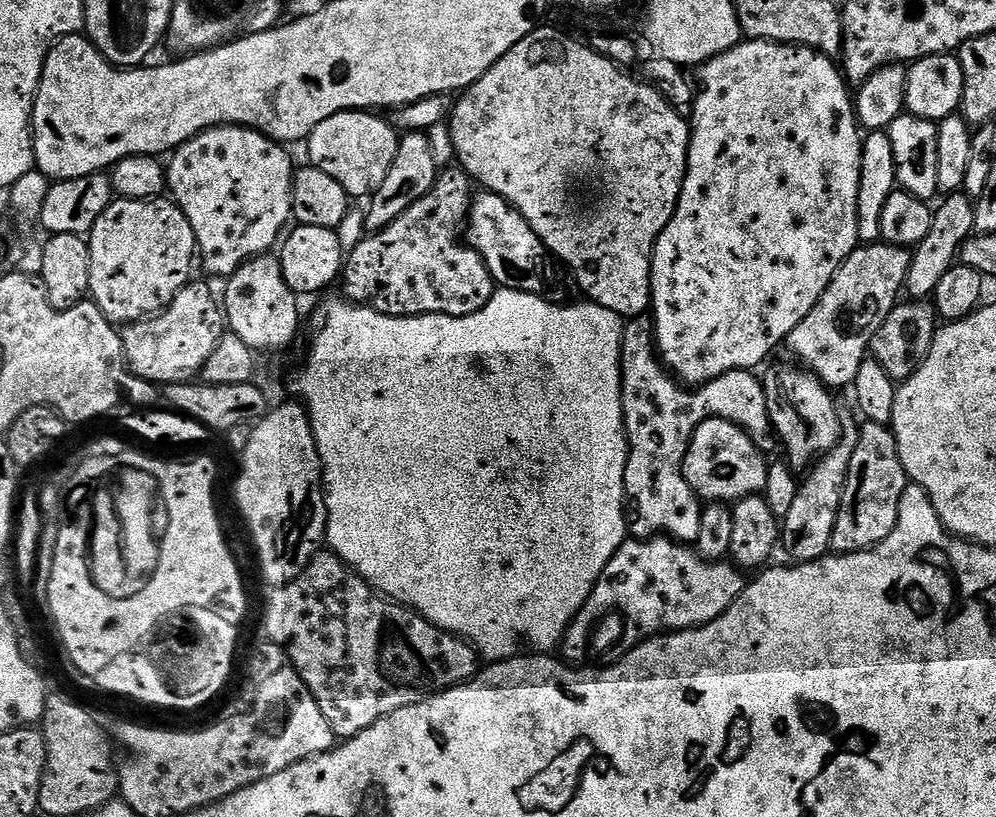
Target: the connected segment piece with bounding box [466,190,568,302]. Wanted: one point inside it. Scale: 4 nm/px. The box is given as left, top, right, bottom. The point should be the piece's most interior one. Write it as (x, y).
(517, 259)

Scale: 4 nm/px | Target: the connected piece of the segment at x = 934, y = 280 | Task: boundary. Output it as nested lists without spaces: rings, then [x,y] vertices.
[[[961,190],[945,195],[943,199],[940,205],[935,205],[926,238],[922,238],[922,242],[911,249],[912,261],[904,279],[904,288],[913,300],[931,297],[939,280],[946,275],[946,270],[957,263],[961,246],[976,232],[976,204],[973,197]]]

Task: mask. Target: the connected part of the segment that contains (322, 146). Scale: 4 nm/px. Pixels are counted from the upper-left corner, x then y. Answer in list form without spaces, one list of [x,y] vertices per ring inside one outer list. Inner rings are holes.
[[[353,110],[326,118],[326,122],[316,127],[307,138],[307,163],[330,174],[330,178],[335,178],[349,197],[371,198],[378,186],[382,186],[400,145],[396,129],[385,117],[383,120],[380,116],[383,115],[373,114],[368,110]]]

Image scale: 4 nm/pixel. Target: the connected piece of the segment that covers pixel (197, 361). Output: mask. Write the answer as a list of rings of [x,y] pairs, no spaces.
[[[190,282],[185,288],[178,290],[178,294],[170,302],[170,306],[158,315],[150,316],[147,320],[136,320],[120,332],[124,358],[128,361],[128,367],[135,376],[141,376],[151,384],[163,386],[192,382],[203,373],[206,358],[210,358],[210,354],[214,354],[214,346],[218,346],[218,342],[224,336],[226,321],[217,293],[215,296],[208,284],[196,283]]]

